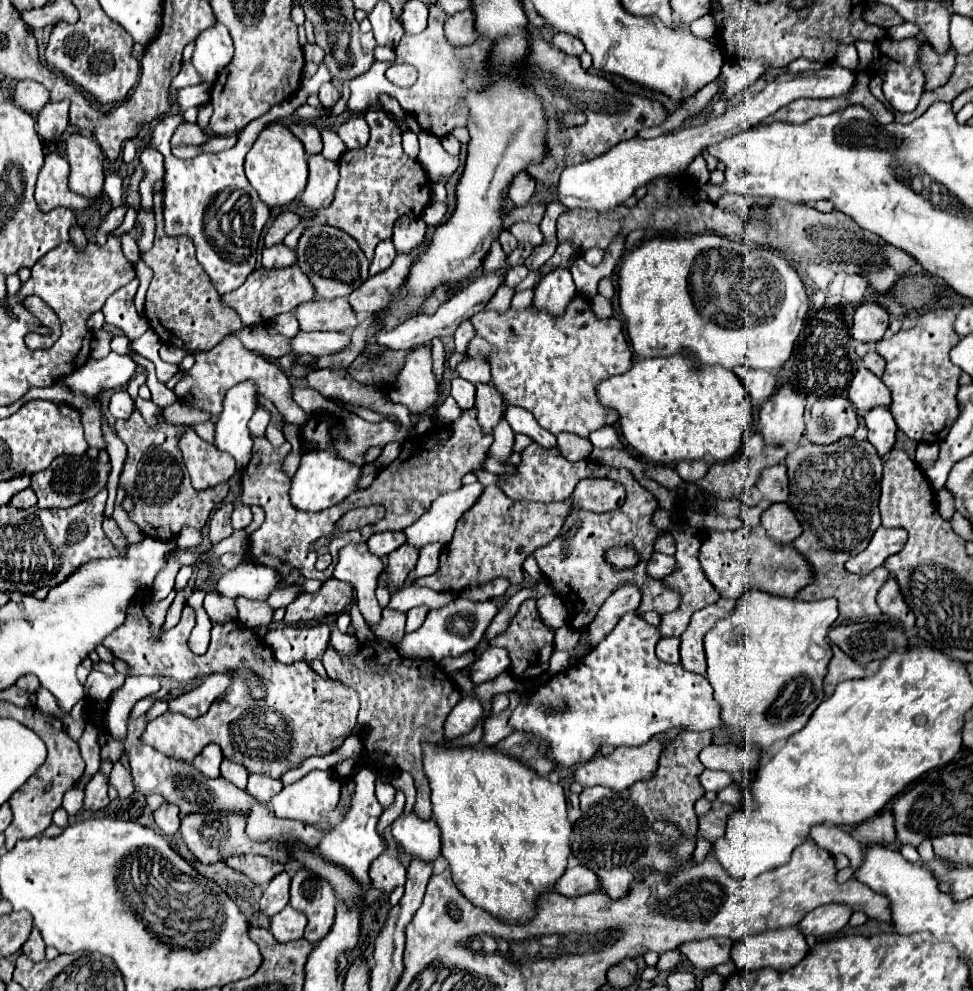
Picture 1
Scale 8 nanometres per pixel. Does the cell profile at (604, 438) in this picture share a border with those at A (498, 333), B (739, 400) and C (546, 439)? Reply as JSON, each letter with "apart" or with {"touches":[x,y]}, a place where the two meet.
{"A":{"touches":[599,428]},"B":{"touches":[620,434]},"C":"apart"}

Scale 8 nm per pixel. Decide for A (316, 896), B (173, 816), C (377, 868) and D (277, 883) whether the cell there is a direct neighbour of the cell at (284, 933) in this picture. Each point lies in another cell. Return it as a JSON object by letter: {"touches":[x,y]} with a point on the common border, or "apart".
{"A":{"touches":[304,914]},"B":"apart","C":"apart","D":{"touches":[279,911]}}

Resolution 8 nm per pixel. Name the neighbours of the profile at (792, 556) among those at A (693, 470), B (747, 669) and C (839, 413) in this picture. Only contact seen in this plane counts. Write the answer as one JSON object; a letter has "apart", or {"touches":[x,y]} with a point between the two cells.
{"A":"apart","B":{"touches":[765,593]},"C":"apart"}

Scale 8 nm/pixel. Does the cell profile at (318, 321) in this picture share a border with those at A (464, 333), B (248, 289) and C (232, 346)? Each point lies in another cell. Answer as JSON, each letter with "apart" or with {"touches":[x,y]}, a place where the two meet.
{"A":"apart","B":{"touches":[302,302]},"C":"apart"}

